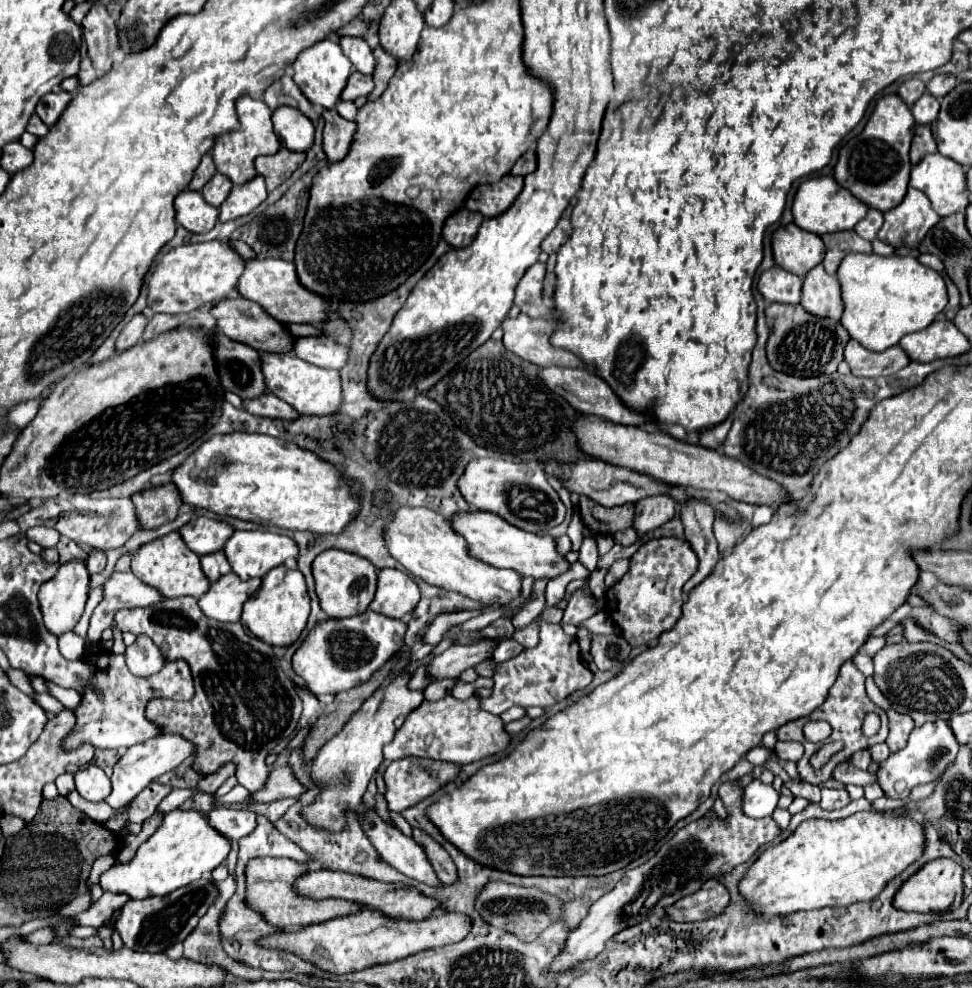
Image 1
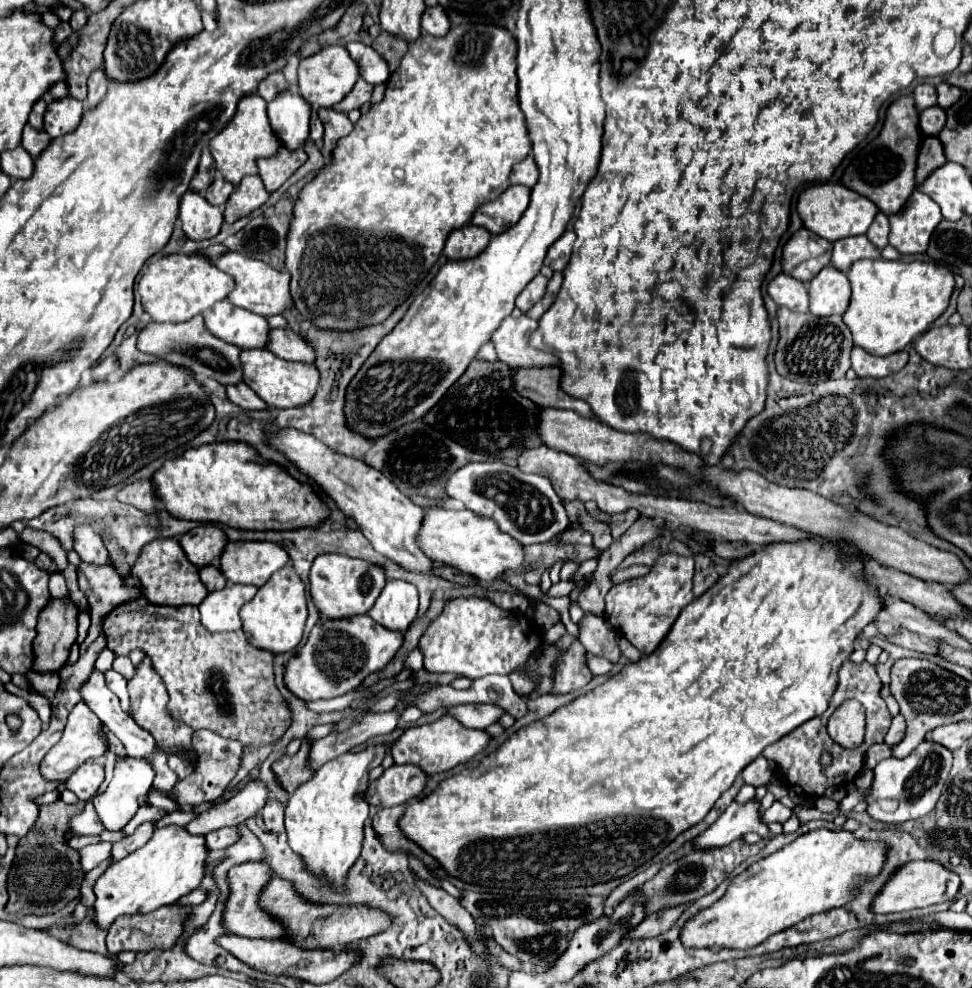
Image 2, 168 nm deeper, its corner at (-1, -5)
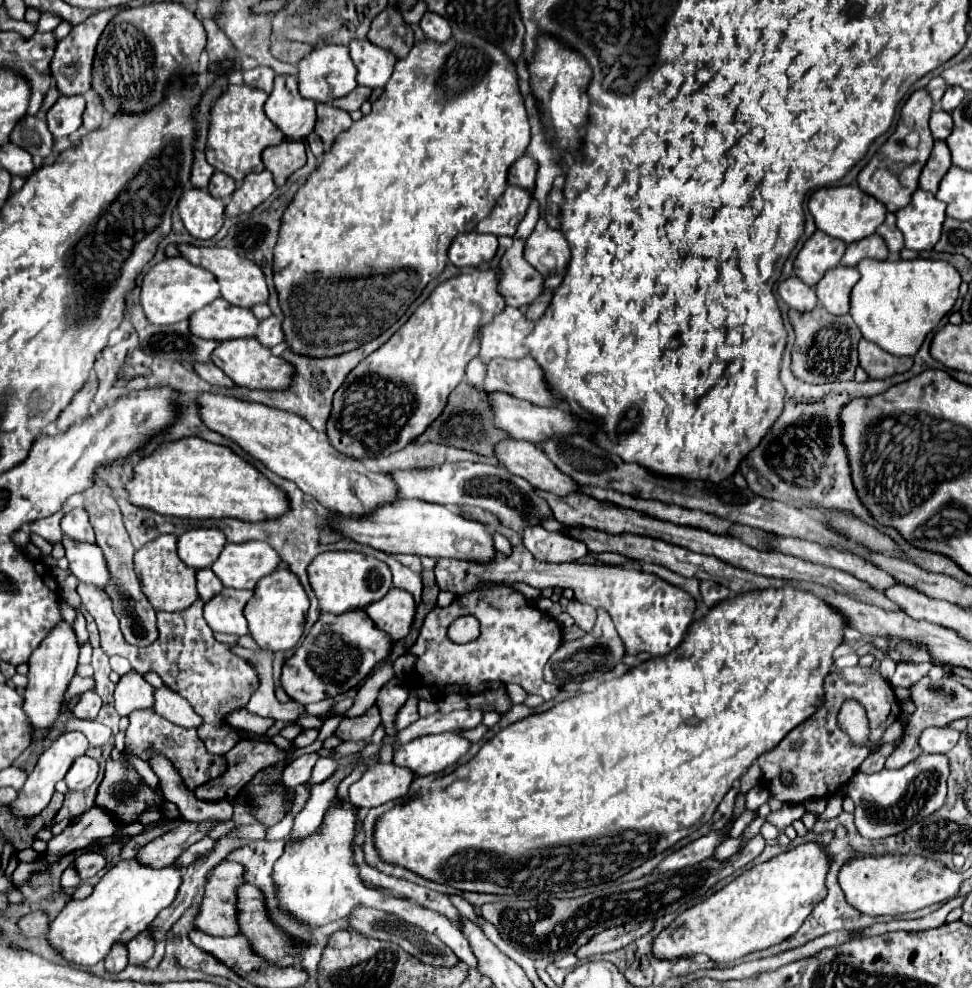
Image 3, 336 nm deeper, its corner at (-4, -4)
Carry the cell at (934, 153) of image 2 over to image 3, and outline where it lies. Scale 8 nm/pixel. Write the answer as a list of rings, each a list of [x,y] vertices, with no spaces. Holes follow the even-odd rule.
[[[936,140],[934,150],[932,150],[922,174],[920,174],[920,188],[936,194],[938,184],[940,184],[942,176],[948,172],[950,166],[952,166],[952,162],[950,162],[950,150],[948,150],[946,142]]]

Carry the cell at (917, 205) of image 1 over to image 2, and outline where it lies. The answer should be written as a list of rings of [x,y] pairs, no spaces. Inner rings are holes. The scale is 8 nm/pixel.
[[[915,189],[905,207],[899,213],[889,215],[889,245],[893,245],[901,255],[925,253],[931,233],[941,219],[939,205],[929,195]]]

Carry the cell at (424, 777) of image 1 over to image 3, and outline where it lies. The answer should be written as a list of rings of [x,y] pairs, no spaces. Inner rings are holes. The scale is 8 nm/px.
[[[376,762],[366,768],[362,778],[350,786],[350,804],[356,808],[374,808],[402,798],[408,792],[414,774],[396,764]]]

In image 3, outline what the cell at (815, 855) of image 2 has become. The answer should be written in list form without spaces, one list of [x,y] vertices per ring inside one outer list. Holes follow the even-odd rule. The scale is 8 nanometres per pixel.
[[[816,842],[800,844],[764,864],[752,866],[710,898],[684,910],[654,938],[652,954],[666,960],[706,954],[712,962],[728,964],[750,952],[780,944],[802,926],[804,918],[824,898],[826,872],[828,854]]]

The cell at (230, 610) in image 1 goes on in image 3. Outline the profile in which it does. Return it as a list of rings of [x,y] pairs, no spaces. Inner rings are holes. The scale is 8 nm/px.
[[[224,588],[216,598],[204,604],[204,618],[208,626],[216,632],[246,636],[248,622],[242,614],[246,602],[252,598],[250,590]]]

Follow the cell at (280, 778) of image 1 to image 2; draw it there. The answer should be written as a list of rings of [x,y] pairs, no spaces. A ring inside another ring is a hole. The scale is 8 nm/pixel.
[[[255,779],[247,783],[233,799],[215,805],[213,809],[201,813],[197,819],[193,819],[185,829],[193,835],[207,835],[213,829],[229,827],[229,825],[241,825],[245,819],[253,817],[259,809],[267,803],[267,787],[263,781]]]

